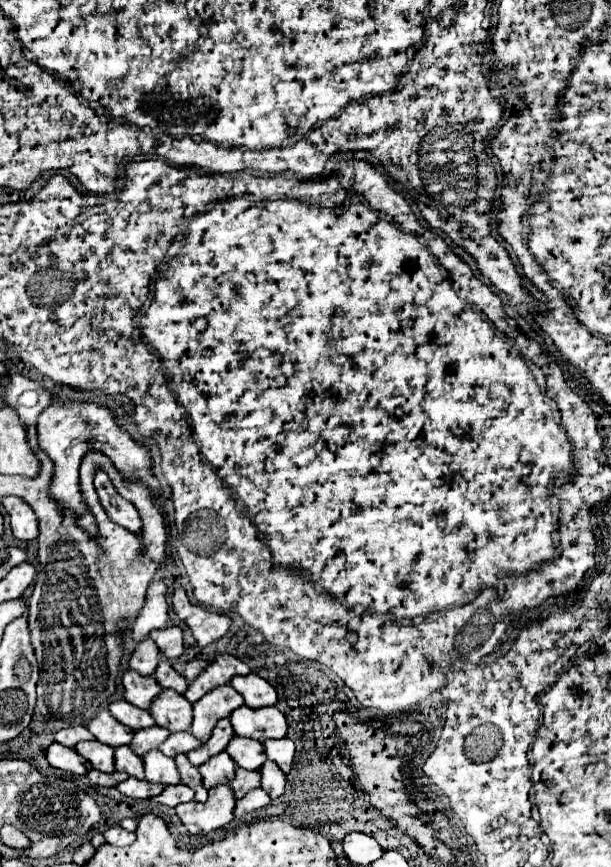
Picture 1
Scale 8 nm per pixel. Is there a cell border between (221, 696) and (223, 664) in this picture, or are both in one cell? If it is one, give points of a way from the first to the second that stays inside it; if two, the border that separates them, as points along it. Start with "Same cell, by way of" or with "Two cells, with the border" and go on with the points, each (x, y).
Two cells, with the border (193, 704), (196, 703), (196, 701), (199, 701), (202, 697), (204, 697), (206, 693), (212, 691), (212, 689), (220, 687), (220, 685), (230, 684)

